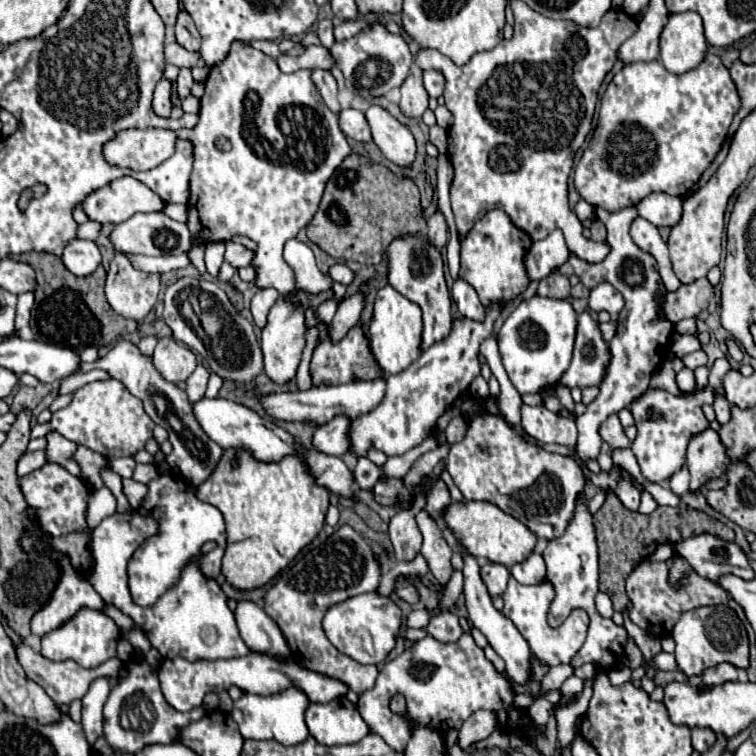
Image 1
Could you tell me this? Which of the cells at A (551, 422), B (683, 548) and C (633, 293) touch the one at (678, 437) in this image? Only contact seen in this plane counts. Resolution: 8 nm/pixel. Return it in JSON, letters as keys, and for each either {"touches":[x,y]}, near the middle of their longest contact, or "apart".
{"A":"apart","B":"apart","C":{"touches":[639,396]}}

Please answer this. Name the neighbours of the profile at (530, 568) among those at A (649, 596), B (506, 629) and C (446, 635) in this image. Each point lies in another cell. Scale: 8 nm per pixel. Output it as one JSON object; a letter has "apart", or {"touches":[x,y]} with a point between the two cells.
{"A":"apart","B":"apart","C":"apart"}

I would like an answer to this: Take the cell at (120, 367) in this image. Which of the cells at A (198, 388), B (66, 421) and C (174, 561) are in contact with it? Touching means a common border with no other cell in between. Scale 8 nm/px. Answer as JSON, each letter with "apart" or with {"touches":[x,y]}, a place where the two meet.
{"A":{"touches":[187,396]},"B":{"touches":[135,396]},"C":{"touches":[181,478]}}

